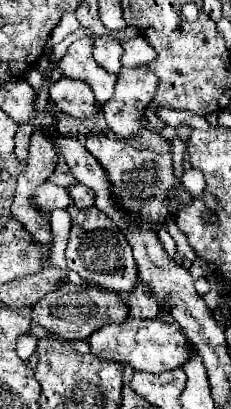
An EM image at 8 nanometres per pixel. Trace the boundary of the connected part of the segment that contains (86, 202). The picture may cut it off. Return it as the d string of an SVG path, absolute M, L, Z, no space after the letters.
M84 184L70 188L70 194L72 194L72 198L74 198L74 206L78 206L78 208L88 208L88 206L92 206L92 204L96 202L96 200L94 200L96 196L94 196L92 188L88 188L88 186L84 186Z

